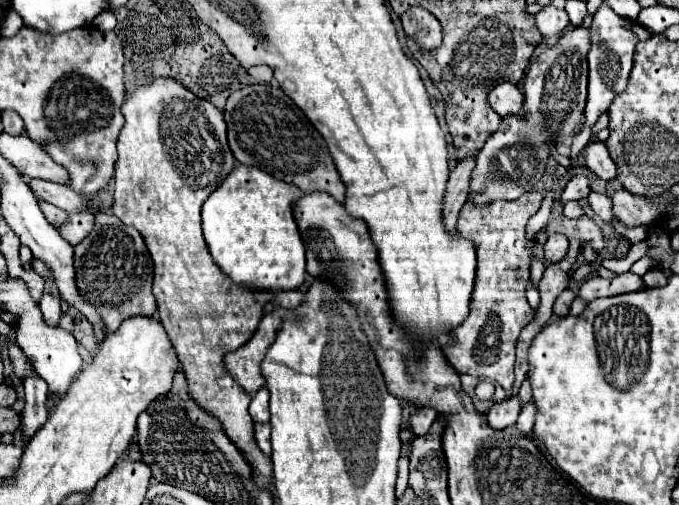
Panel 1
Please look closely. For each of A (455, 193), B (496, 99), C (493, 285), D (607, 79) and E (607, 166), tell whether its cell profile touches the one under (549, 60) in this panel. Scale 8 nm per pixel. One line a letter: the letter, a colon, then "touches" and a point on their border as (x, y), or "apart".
A: touches (471, 172)
B: touches (520, 108)
C: touches (500, 198)
D: touches (588, 75)
E: apart

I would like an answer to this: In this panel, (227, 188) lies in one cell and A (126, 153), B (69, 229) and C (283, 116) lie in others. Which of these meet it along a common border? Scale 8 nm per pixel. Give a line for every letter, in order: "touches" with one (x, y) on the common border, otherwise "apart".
A: touches (209, 251)
B: apart
C: touches (272, 176)

